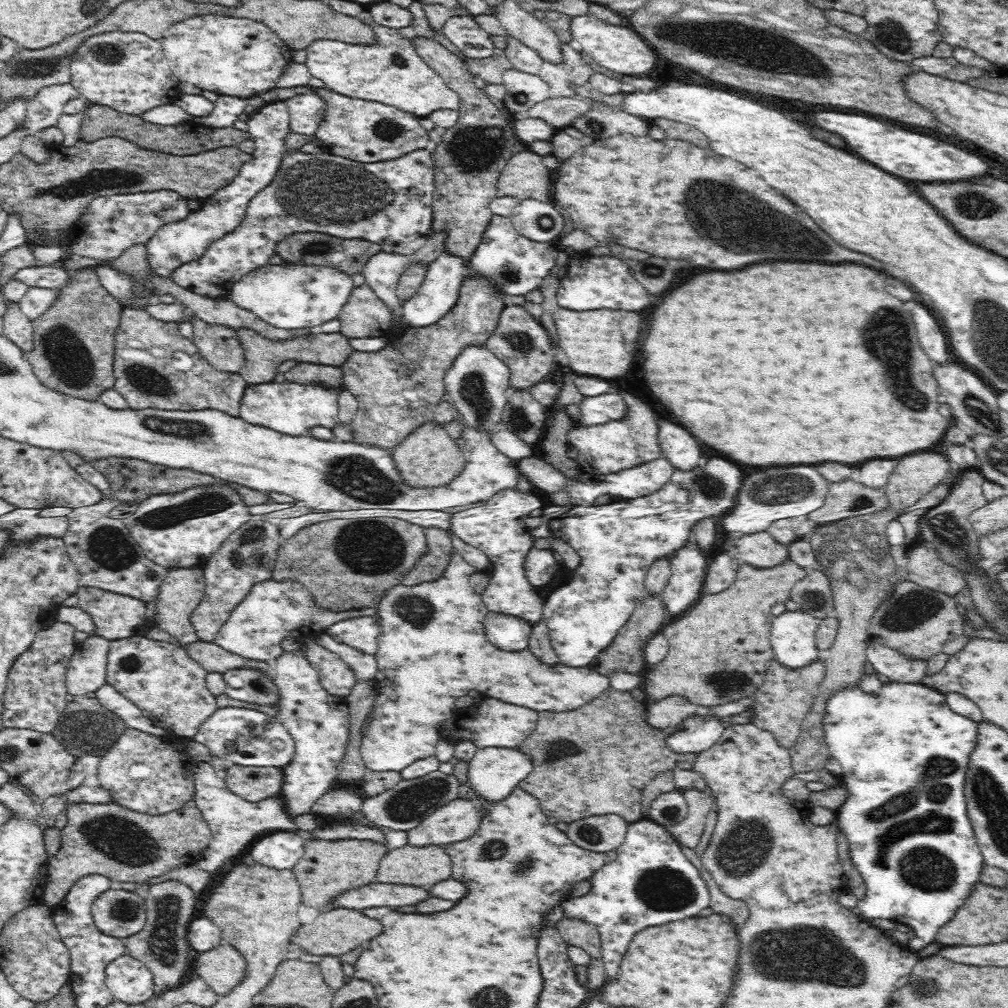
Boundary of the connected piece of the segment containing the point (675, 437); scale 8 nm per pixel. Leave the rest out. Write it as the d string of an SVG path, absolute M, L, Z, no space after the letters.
M660 422L658 436L662 456L668 459L675 469L689 471L700 465L700 446L696 438L690 436L684 428L670 422Z

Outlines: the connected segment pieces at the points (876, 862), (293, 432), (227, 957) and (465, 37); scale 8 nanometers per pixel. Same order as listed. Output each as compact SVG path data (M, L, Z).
M886 680L880 688L878 696L863 692L858 687L848 688L848 690L842 688L840 691L834 692L826 702L823 723L824 737L830 747L830 754L833 758L836 758L836 761L840 762L844 786L848 790L848 798L836 814L838 814L840 830L846 836L846 840L850 842L850 856L852 856L855 867L865 882L865 895L862 900L858 901L857 906L866 920L886 918L886 920L892 920L896 924L908 925L915 932L915 937L910 939L906 946L919 953L932 942L935 942L938 928L950 921L954 912L964 904L972 886L979 881L980 870L983 869L983 856L975 837L975 831L972 829L967 816L967 802L964 794L967 766L977 742L978 724L960 716L960 714L954 714L946 704L946 695L932 687L925 686L923 683L896 683Z
M288 380L248 385L240 403L239 417L250 425L265 426L290 437L300 437L315 426L332 428L339 422L340 390L323 384L295 383Z
M220 945L198 953L193 972L216 994L224 995L230 993L246 976L246 962L236 947Z
M453 14L442 26L443 33L468 58L486 58L497 53L491 34L482 29L474 15Z

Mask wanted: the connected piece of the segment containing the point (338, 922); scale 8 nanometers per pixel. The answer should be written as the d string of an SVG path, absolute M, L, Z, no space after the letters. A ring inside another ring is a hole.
M345 908L322 910L313 923L298 926L290 941L298 944L308 954L341 958L343 954L360 946L360 942L372 940L374 936L382 934L382 930L384 930L378 920L372 920L372 918L364 916L362 912Z

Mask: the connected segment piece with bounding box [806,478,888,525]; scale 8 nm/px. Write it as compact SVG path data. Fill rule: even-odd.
M846 478L841 482L829 483L824 504L806 517L820 525L849 517L860 517L887 506L887 496L883 490L872 490L859 481Z

